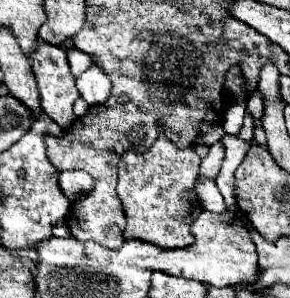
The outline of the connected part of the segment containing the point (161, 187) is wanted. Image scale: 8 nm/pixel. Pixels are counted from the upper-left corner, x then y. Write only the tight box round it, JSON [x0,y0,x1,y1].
[118,132,202,249]

